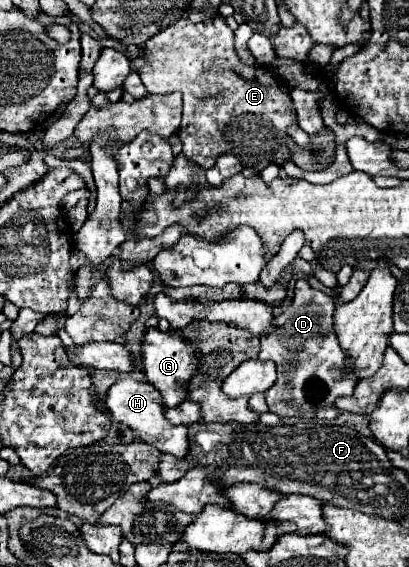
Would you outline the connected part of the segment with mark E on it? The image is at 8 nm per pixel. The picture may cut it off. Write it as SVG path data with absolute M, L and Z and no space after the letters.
M222 16L208 20L208 24L192 24L180 18L176 26L160 30L144 46L144 56L148 64L138 70L144 86L152 94L169 94L180 90L184 94L184 116L178 136L184 144L182 152L192 158L202 168L212 168L222 154L234 154L240 158L244 168L256 172L264 170L268 164L284 166L290 160L288 148L288 128L296 122L296 110L290 100L288 88L266 68L256 64L244 64L234 48L234 32L224 22Z

